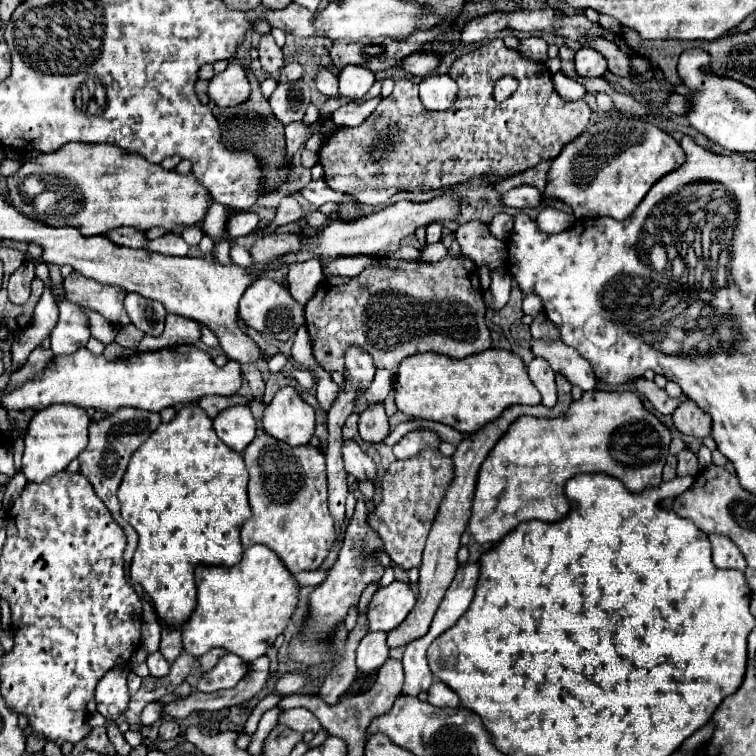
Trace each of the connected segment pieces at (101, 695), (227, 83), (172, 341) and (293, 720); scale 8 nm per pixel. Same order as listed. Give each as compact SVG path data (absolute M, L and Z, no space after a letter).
M116 666L96 686L96 706L98 706L98 712L108 722L118 720L128 708L130 701L127 685L128 672L130 670L126 666Z
M230 62L230 66L224 72L216 74L210 80L208 94L216 102L216 106L222 106L222 108L246 102L250 96L250 84L244 68L236 62Z
M168 314L164 336L153 337L146 334L139 344L139 351L156 351L176 344L194 344L198 340L200 340L200 326L194 320Z
M292 708L292 710L282 712L278 716L278 724L288 726L288 728L292 728L296 732L302 732L302 734L308 732L308 730L312 730L312 732L320 732L322 730L320 720L306 708Z

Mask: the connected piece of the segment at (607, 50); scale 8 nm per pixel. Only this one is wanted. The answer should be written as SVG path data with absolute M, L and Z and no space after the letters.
M580 38L580 42L586 42L588 46L594 46L596 50L600 50L604 54L604 58L608 60L612 74L634 76L634 70L630 66L630 56L626 52L622 52L614 42L608 42L604 38Z

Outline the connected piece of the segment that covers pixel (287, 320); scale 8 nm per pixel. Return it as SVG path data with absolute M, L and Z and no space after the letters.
M260 278L256 280L242 296L240 300L240 318L254 328L256 332L262 334L272 334L276 340L290 340L294 336L294 316L296 316L296 330L300 326L304 326L304 306L300 302L296 302L290 292L286 290L286 286L282 282L270 280L270 278Z

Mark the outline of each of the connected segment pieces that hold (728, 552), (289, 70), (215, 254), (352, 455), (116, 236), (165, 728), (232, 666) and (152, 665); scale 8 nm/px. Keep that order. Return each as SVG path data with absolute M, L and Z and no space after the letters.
M710 534L712 542L712 560L718 568L734 568L734 570L746 570L746 560L742 552L736 548L736 544L722 534Z
M292 62L292 64L286 64L282 70L280 70L280 82L296 82L302 78L302 66L298 62Z
M222 240L218 244L218 248L212 248L212 258L218 260L218 262L222 262L222 264L228 264L228 262L232 262L230 256L228 256L228 250L230 250L230 242Z
M344 440L344 444L342 444L342 458L344 458L346 472L352 474L358 482L376 478L374 462L368 458L368 454L354 440Z
M114 228L112 232L106 232L106 238L112 240L116 246L126 246L126 248L140 248L146 244L146 236L142 232L136 232L134 228Z
M162 720L160 740L174 740L178 734L180 734L180 726L174 720Z
M228 652L218 660L218 664L210 672L202 674L196 688L198 692L206 692L206 694L212 694L224 688L234 688L246 676L246 672L248 672L248 662Z
M160 652L150 654L150 656L146 658L146 664L148 664L148 668L150 668L150 674L152 674L152 676L156 676L156 678L166 676L166 674L168 674L168 670L170 670L170 664L164 660L164 656L162 656Z

